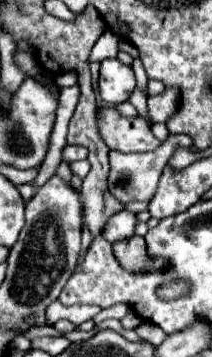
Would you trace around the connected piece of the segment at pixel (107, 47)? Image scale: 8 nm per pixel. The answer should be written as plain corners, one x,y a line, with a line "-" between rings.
106,29
98,37
96,45
92,47
92,55
90,55
92,59
90,61
104,61
106,57
116,57
116,53
118,53
118,37
110,29

